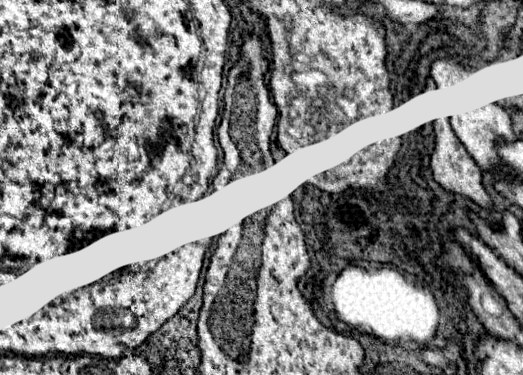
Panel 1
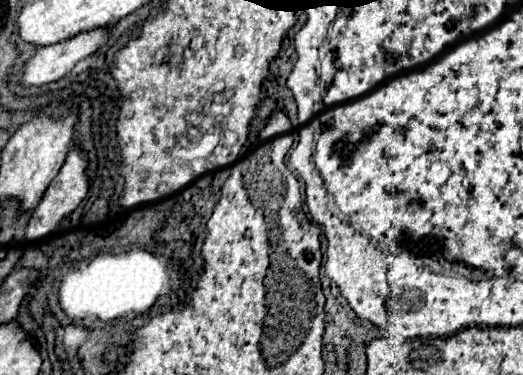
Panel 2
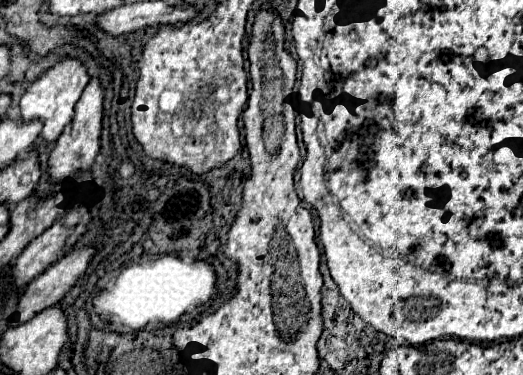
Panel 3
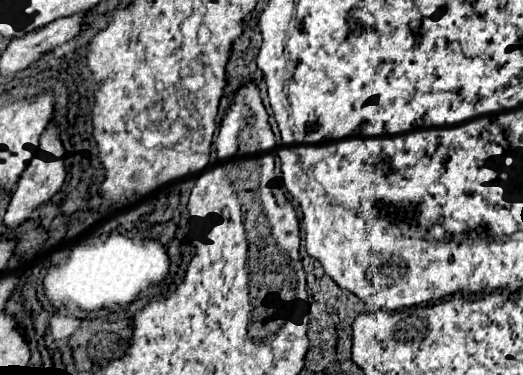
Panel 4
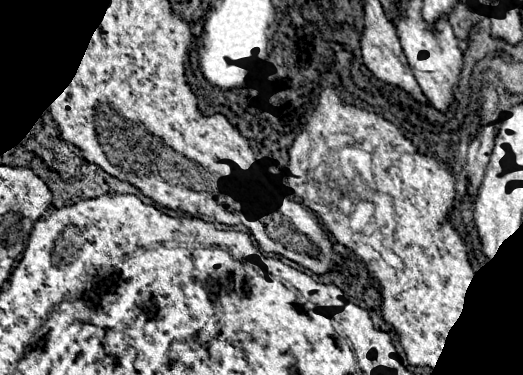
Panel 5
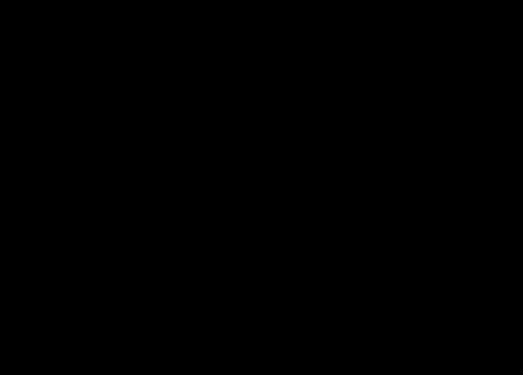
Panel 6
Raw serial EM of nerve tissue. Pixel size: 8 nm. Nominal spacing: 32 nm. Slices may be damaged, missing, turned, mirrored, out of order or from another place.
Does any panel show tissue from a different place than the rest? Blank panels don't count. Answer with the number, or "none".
none

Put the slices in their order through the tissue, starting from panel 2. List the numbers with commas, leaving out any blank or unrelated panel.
2, 4, 5, 1, 3

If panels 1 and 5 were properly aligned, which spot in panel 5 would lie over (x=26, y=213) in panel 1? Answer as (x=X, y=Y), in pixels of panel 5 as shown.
(x=87, y=358)

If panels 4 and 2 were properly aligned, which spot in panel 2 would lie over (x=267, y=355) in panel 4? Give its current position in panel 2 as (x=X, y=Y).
(x=280, y=373)

